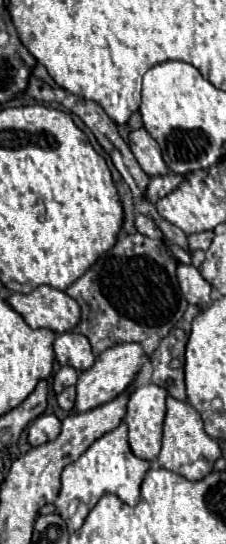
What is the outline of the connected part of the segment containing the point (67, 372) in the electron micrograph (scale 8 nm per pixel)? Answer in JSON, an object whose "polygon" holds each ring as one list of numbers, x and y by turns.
{"polygon":[[62,367,56,375,54,375,54,393,62,393,62,389,76,385,78,381,78,373,72,367]]}

